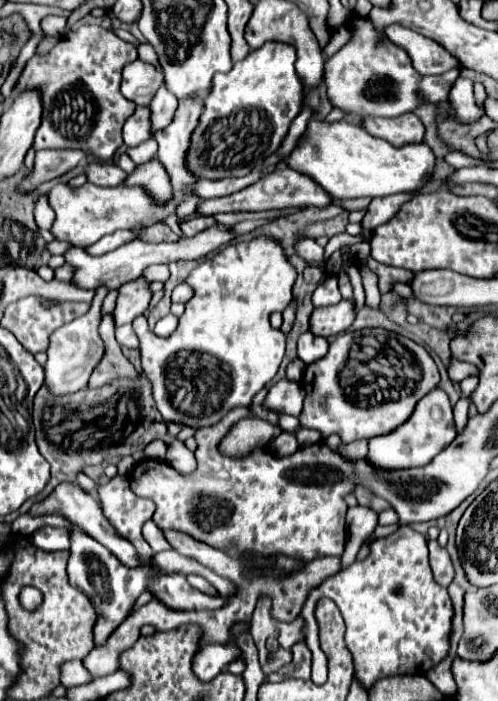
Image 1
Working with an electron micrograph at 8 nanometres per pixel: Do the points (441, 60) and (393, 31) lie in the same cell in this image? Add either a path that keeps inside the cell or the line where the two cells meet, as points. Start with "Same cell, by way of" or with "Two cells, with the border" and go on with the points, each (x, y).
Same cell, by way of (436, 53)

